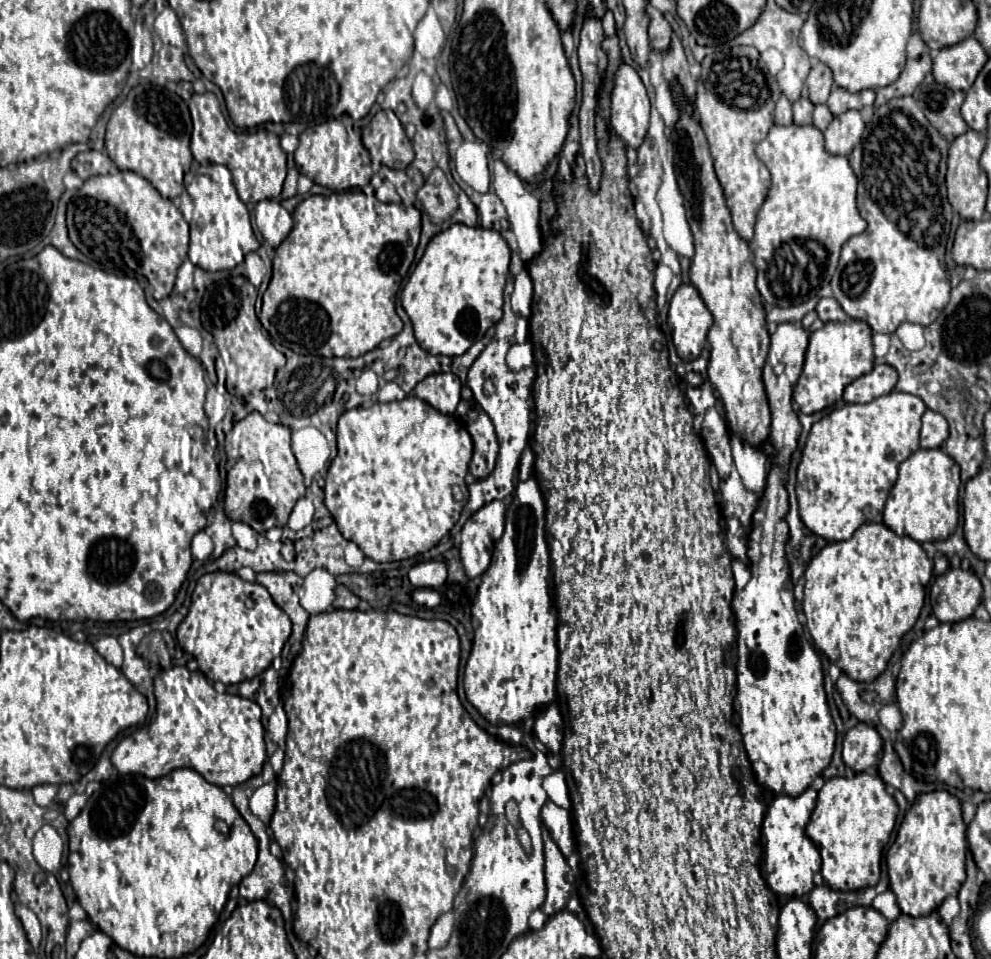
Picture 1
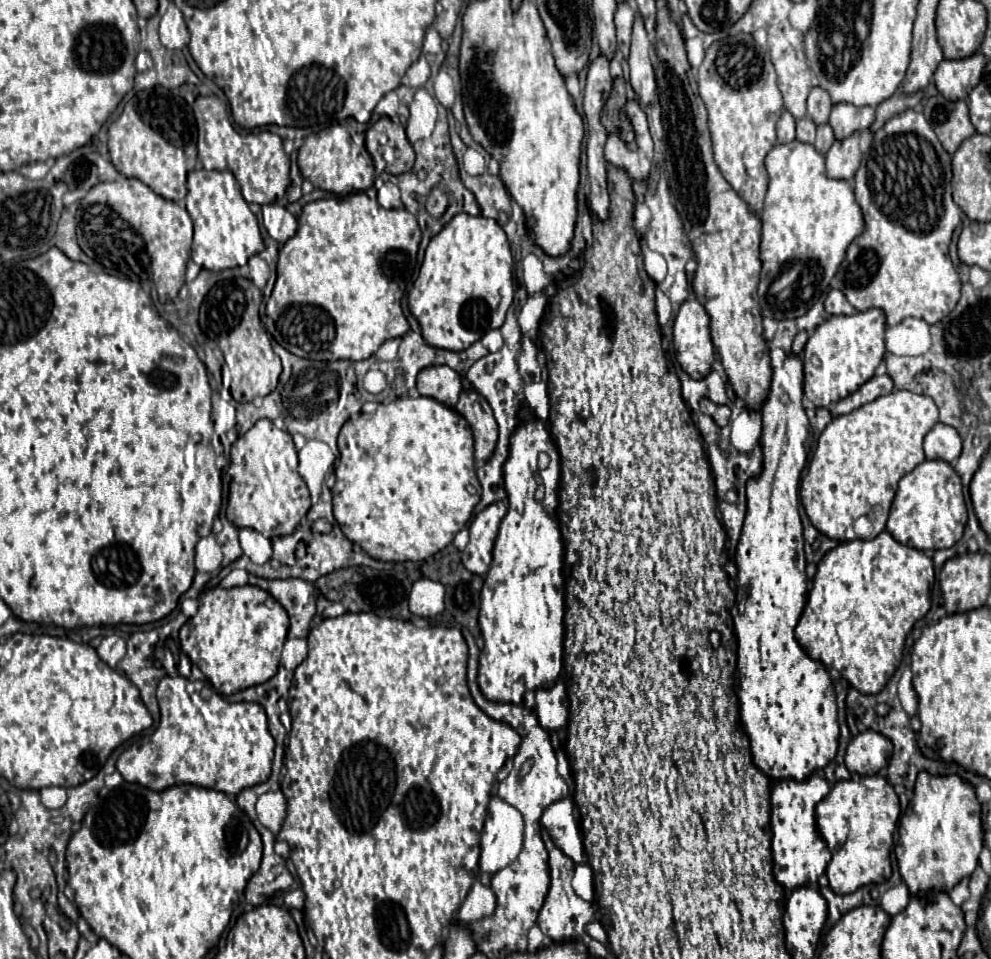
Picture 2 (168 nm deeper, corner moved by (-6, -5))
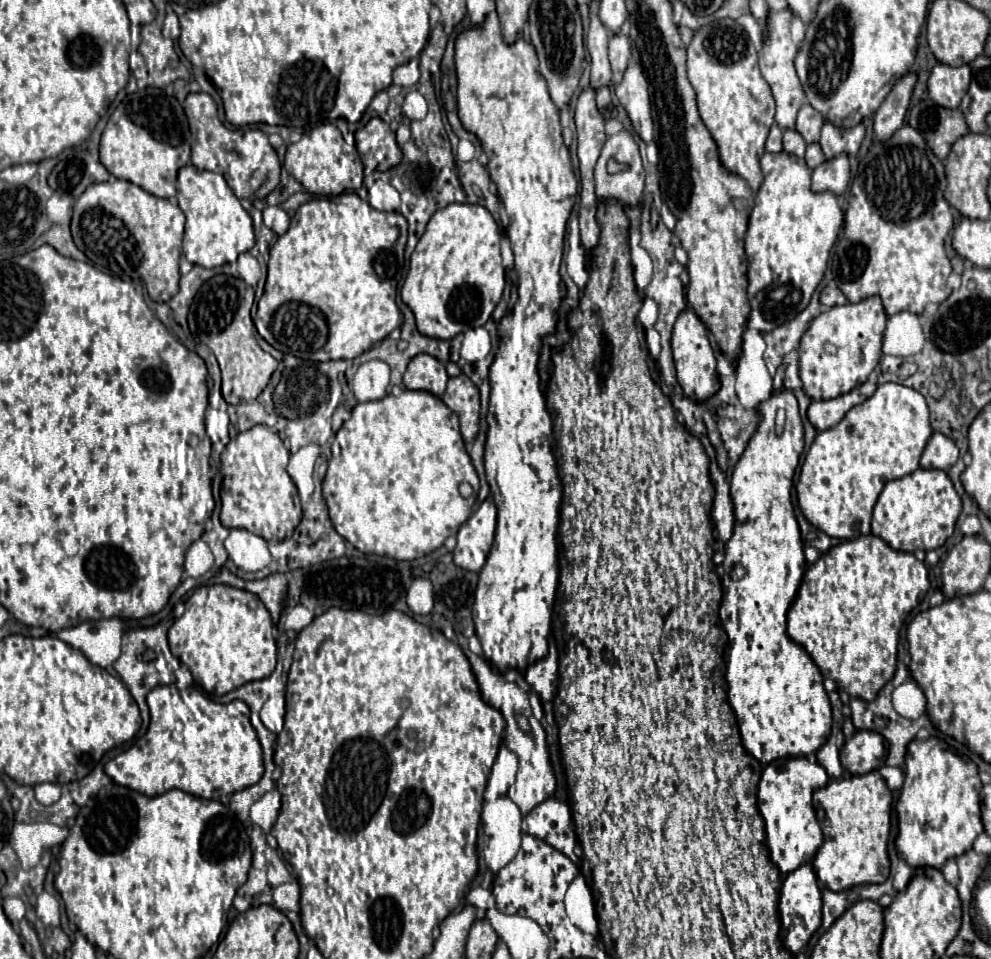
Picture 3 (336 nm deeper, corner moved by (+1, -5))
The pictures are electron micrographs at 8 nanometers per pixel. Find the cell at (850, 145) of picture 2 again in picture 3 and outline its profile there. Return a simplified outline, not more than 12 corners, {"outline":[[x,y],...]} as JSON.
{"outline":[[848,154],[822,162],[812,190],[842,194],[850,182]]}

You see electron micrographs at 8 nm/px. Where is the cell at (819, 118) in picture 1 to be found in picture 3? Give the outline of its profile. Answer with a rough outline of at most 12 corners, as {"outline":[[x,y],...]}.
{"outline":[[818,142],[808,144],[806,162],[816,168],[824,162],[824,152]]}

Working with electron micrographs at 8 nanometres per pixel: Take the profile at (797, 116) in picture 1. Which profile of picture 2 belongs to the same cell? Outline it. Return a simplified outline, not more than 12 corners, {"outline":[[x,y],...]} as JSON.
{"outline":[[797,120],[797,140],[815,142],[815,122]]}

